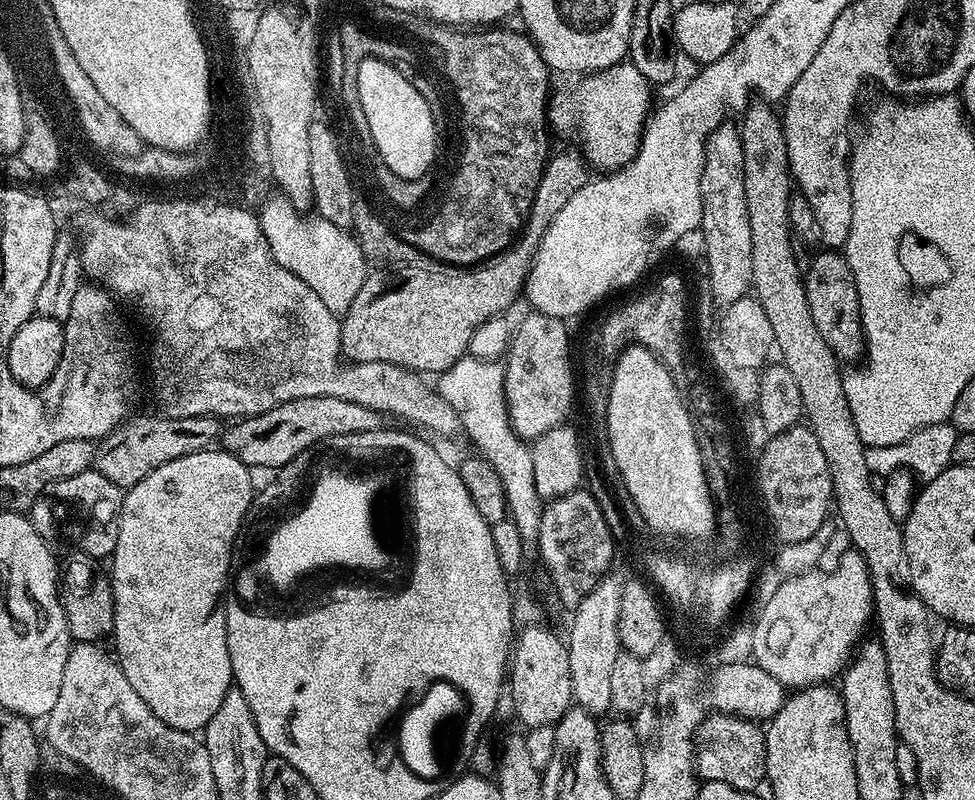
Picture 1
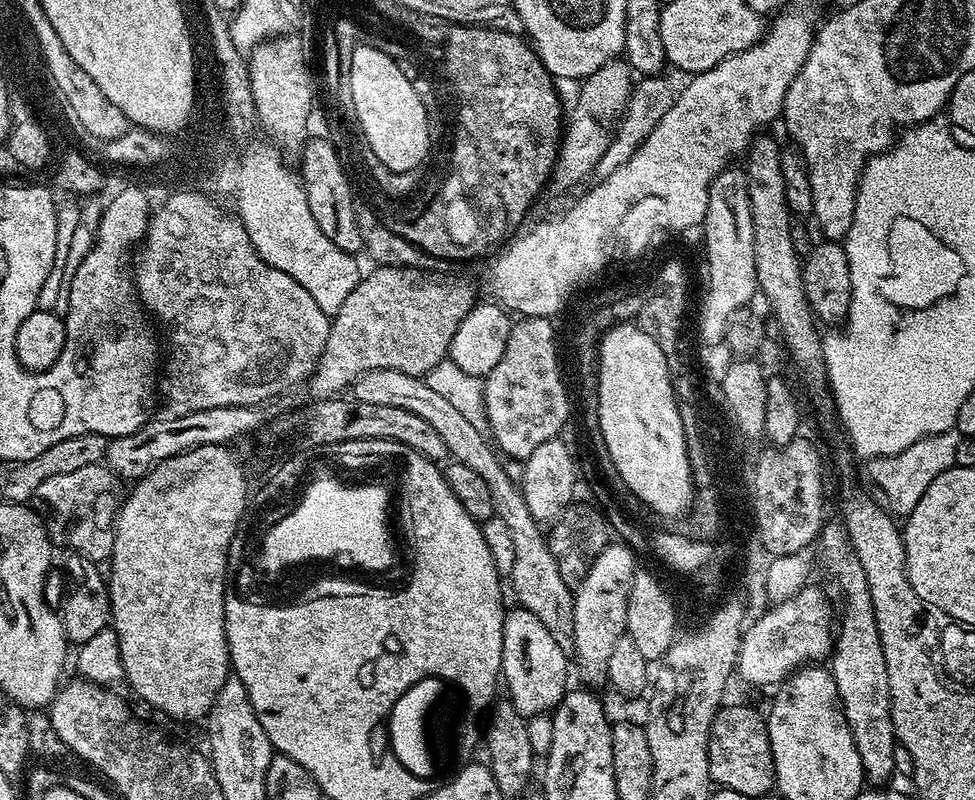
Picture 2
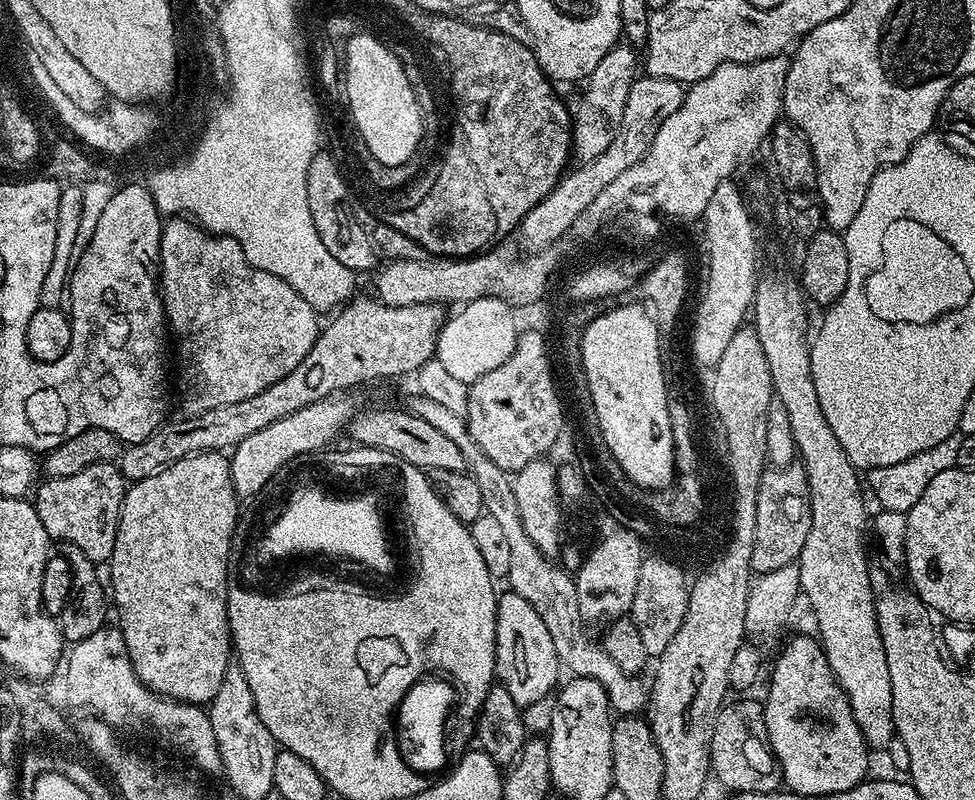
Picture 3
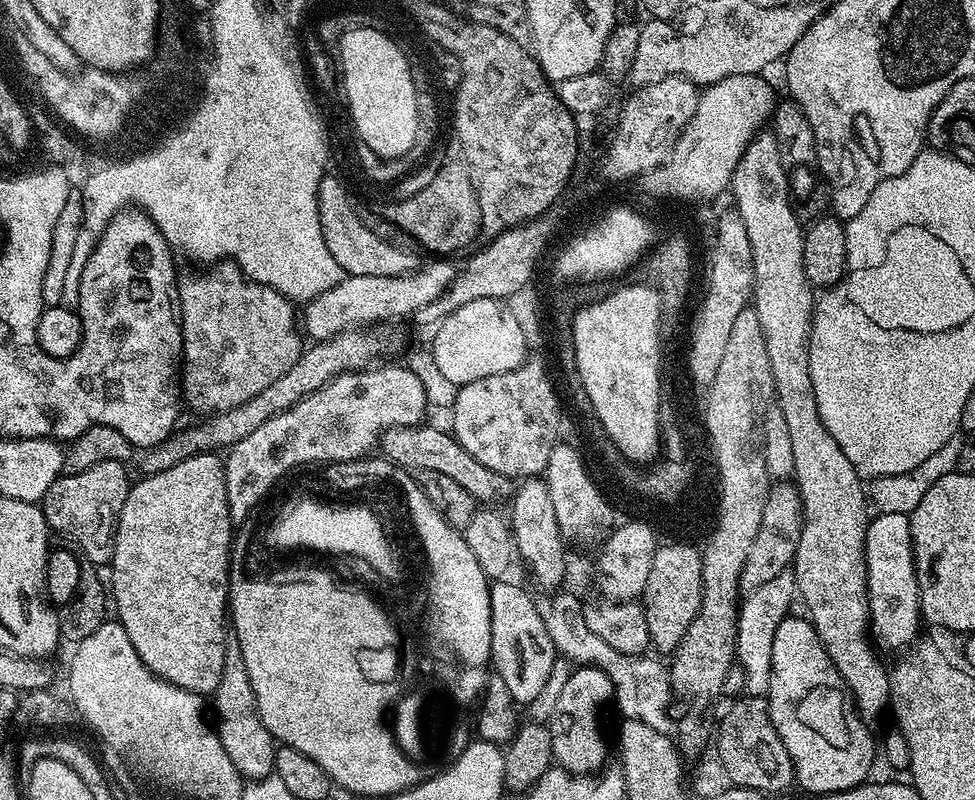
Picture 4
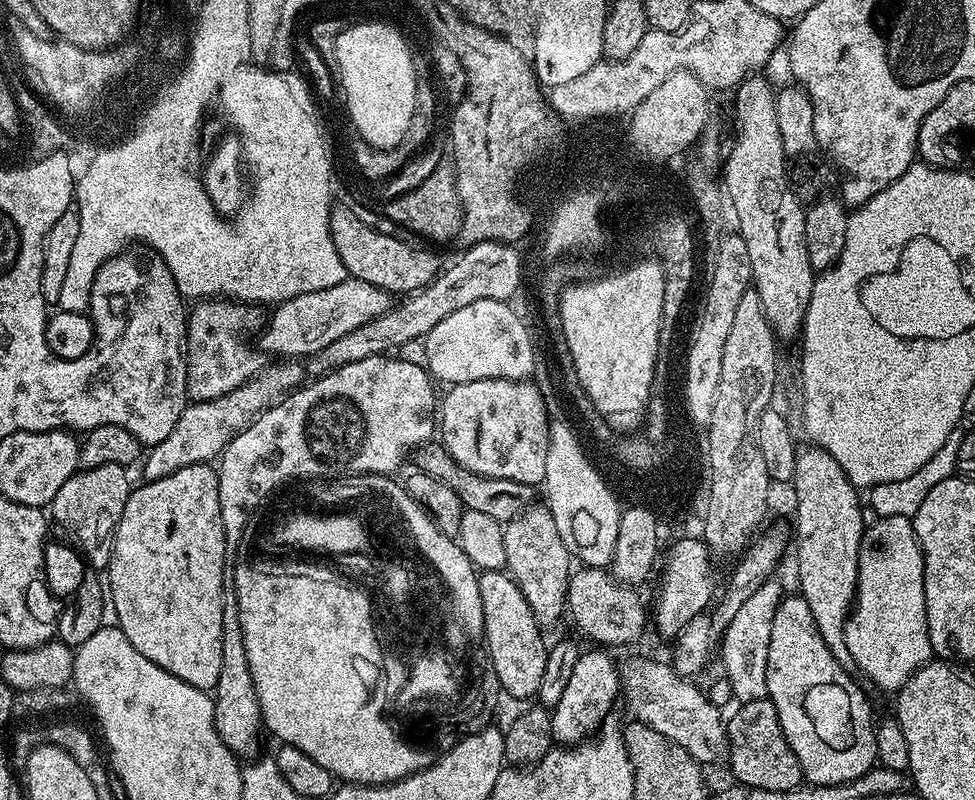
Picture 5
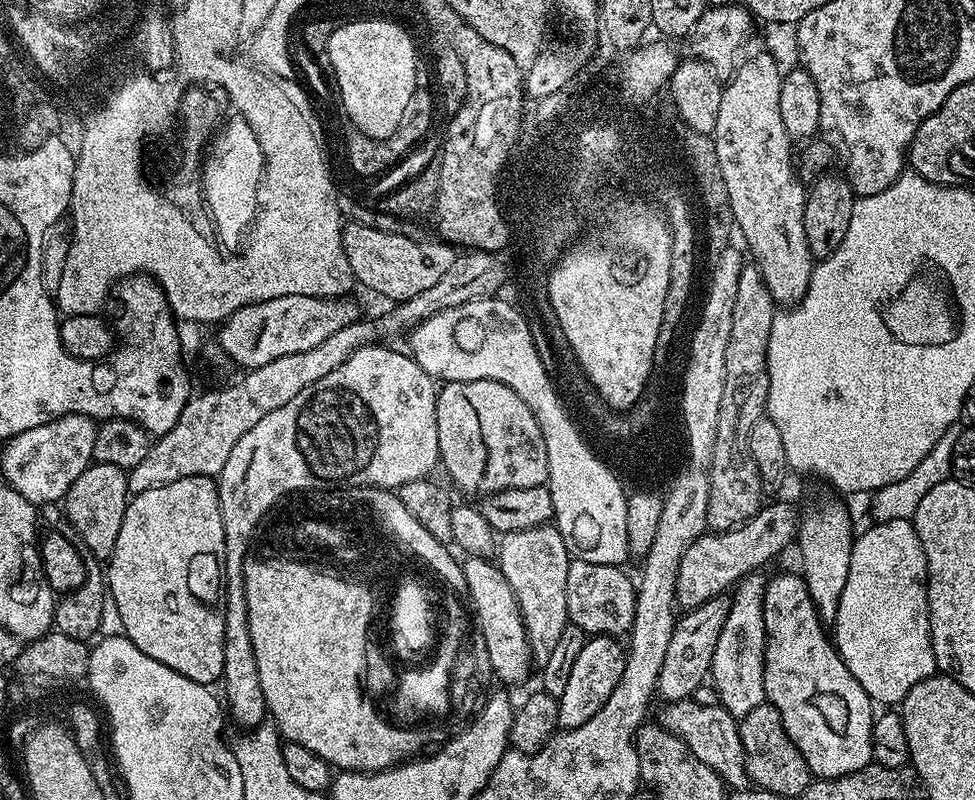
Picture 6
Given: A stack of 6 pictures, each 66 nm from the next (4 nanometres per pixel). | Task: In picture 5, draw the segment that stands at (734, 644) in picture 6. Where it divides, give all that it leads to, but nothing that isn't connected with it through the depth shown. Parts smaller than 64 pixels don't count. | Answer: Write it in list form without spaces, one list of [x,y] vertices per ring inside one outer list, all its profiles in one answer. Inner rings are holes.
[[[775,579],[762,582],[758,590],[734,614],[734,622],[724,631],[724,639],[718,645],[718,658],[724,663],[724,672],[728,680],[716,680],[707,685],[706,695],[715,708],[724,710],[732,700],[732,692],[737,701],[763,700],[768,695],[766,686],[766,654],[770,654],[770,622],[774,618],[774,610],[780,604],[782,591]]]

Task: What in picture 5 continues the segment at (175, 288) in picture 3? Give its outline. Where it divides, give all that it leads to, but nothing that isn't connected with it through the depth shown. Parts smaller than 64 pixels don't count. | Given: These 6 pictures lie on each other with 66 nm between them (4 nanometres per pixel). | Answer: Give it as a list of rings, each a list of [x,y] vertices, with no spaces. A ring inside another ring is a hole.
[[[227,298],[201,300],[193,308],[196,309],[187,313],[188,398],[192,402],[222,398],[230,394],[230,390],[238,390],[238,386],[254,378],[254,374],[258,374],[266,363],[265,357],[244,341],[244,332],[255,333],[261,327],[261,309],[251,302],[237,302]]]

